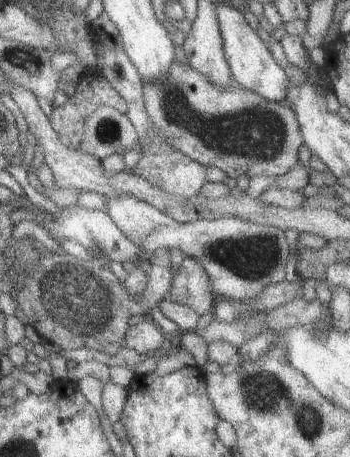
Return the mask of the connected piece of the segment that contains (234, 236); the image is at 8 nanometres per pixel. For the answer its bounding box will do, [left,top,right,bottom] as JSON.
[104,195,290,303]

